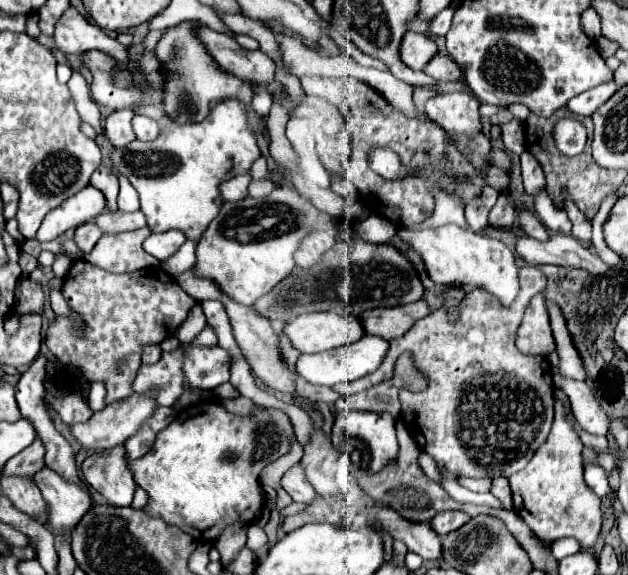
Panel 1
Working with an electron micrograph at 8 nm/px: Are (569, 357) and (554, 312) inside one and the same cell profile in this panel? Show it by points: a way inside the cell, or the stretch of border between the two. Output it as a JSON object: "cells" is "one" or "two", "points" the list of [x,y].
{"cells":"one","points":[[562,335]]}

